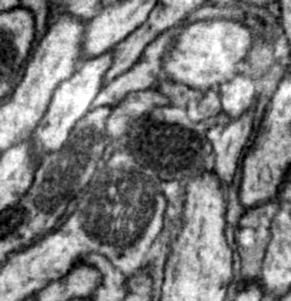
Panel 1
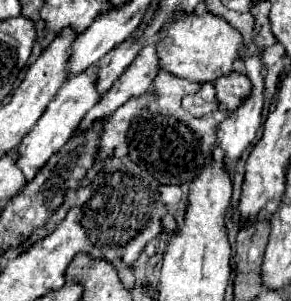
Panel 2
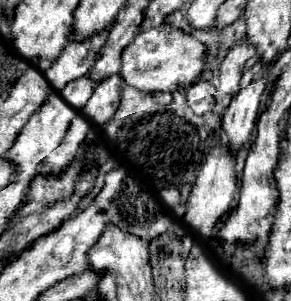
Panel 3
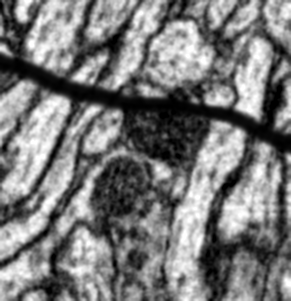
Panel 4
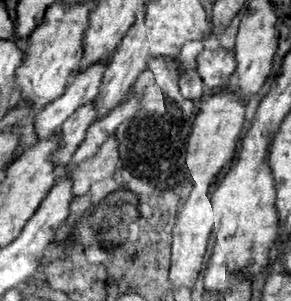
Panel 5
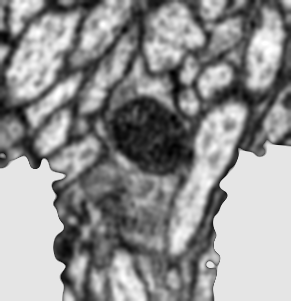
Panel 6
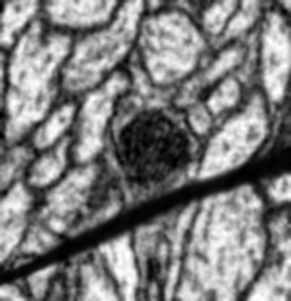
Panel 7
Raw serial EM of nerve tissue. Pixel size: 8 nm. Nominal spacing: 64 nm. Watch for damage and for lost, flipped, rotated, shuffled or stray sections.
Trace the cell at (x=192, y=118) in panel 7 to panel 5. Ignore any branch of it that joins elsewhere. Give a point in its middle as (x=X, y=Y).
(x=191, y=87)

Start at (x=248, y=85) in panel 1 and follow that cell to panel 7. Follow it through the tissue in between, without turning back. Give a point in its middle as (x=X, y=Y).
(x=223, y=99)

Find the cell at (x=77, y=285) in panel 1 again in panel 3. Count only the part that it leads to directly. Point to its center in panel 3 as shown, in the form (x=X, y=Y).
(x=74, y=287)

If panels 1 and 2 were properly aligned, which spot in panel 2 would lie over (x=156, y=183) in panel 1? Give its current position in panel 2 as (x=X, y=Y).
(x=159, y=189)

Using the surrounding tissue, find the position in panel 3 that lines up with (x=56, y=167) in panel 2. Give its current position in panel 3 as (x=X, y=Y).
(x=85, y=150)

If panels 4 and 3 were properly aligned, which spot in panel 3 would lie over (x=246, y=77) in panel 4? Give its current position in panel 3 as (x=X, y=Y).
(x=224, y=72)

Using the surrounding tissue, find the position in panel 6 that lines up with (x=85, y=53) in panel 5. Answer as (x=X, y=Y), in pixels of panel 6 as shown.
(x=86, y=39)

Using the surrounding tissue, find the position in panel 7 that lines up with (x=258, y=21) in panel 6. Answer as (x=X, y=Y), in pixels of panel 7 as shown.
(x=264, y=39)

